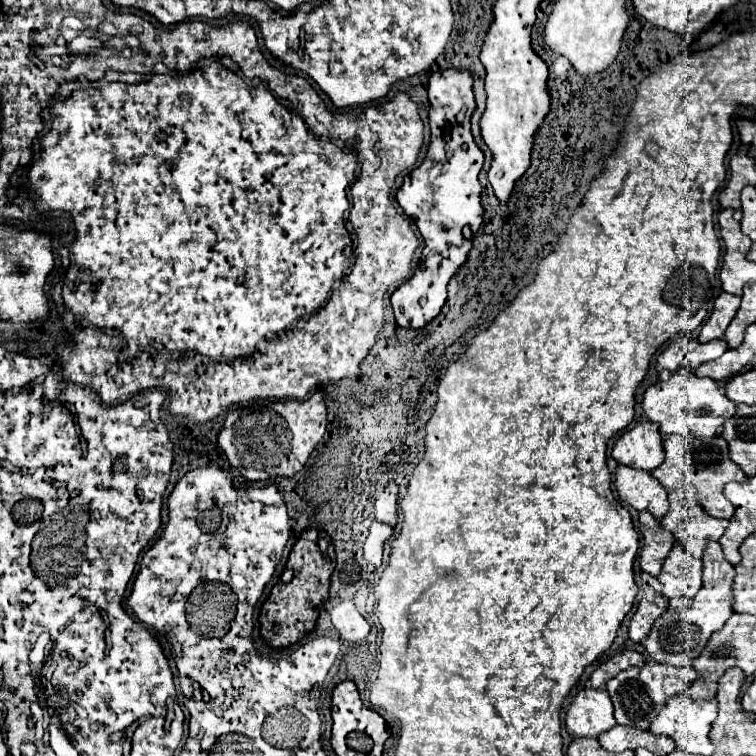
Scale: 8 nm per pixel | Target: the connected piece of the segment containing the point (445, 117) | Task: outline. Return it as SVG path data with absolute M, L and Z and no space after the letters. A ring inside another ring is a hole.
M441 70L429 78L429 122L431 132L439 132L439 136L431 138L425 160L405 176L403 186L397 190L399 206L415 220L425 238L421 256L425 272L415 272L413 278L402 284L390 298L395 320L401 328L419 330L441 314L447 298L447 284L467 262L473 248L473 238L465 238L463 228L471 226L471 230L479 230L483 222L485 210L481 206L479 184L483 152L475 144L469 128L469 118L475 110L471 86L473 78L467 70ZM421 298L427 298L427 302L419 304Z

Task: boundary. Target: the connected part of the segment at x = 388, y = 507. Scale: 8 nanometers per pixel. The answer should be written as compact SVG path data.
M381 494L375 500L375 518L383 524L395 526L397 522L397 496L395 494Z

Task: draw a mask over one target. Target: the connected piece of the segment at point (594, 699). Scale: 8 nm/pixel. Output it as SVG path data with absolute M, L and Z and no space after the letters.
M583 688L571 702L565 714L565 726L571 736L597 738L601 732L613 728L613 704L607 688Z

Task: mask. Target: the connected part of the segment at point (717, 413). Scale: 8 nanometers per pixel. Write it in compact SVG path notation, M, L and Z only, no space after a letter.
M679 368L667 382L657 382L645 392L643 410L651 422L659 424L661 434L693 434L695 438L711 438L719 434L723 422L735 414L735 402L725 396L715 380L699 378L693 370Z

